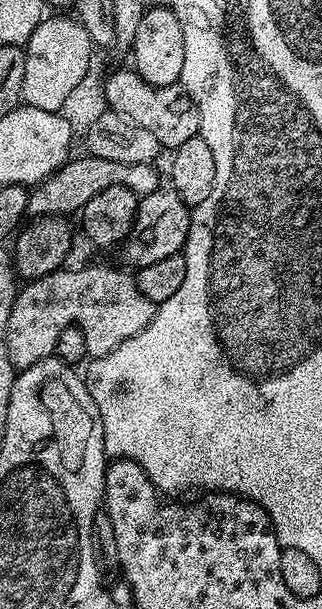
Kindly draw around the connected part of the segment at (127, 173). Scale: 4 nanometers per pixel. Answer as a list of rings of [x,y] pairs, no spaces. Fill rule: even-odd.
[[[69,158],[68,162],[49,179],[45,179],[43,183],[28,191],[27,214],[29,216],[58,215],[72,217],[75,211],[76,214],[83,212],[84,206],[94,197],[98,197],[98,193],[103,189],[108,189],[110,185],[122,185],[134,192],[137,197],[149,195],[159,190],[161,186],[157,168],[153,164],[107,161],[106,158],[83,158]]]

